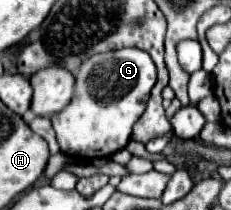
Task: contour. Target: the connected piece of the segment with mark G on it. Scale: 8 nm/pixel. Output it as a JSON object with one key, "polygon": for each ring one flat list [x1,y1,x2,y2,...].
{"polygon":[[122,48,94,54,76,72,76,86,70,104,54,114,52,128,60,150,74,158,108,158,130,142,132,126,144,114,150,90,156,84,156,66,144,50]]}

